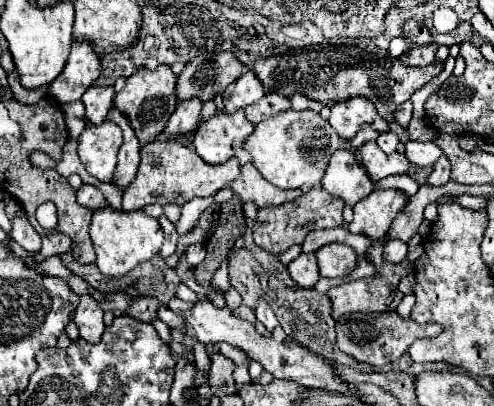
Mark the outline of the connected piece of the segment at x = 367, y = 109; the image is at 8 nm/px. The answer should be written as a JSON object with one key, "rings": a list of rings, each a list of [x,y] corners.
{"rings":[[[354,96],[344,102],[334,102],[330,106],[332,114],[328,118],[330,126],[342,136],[342,138],[354,138],[360,124],[370,122],[378,132],[386,132],[388,124],[386,120],[376,112],[374,104],[366,96]]]}

